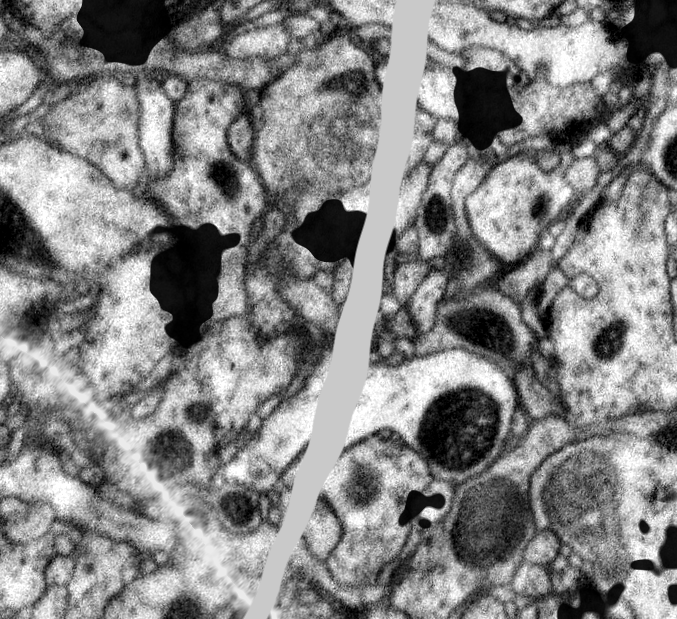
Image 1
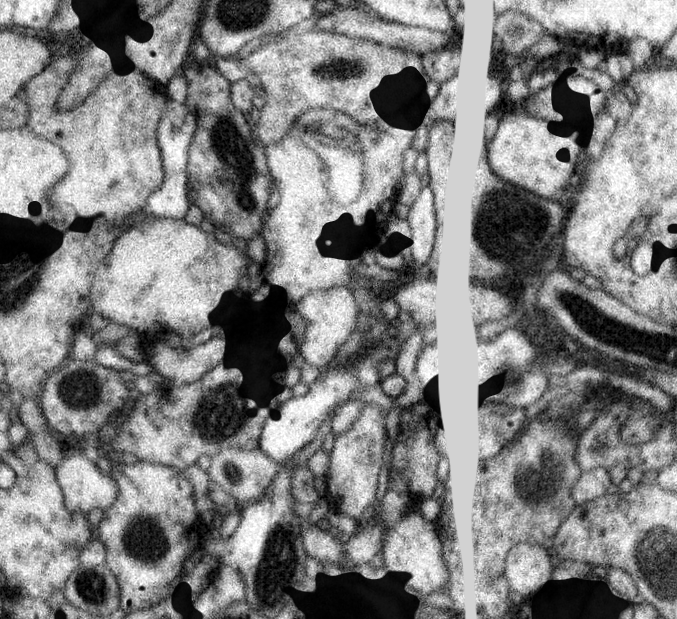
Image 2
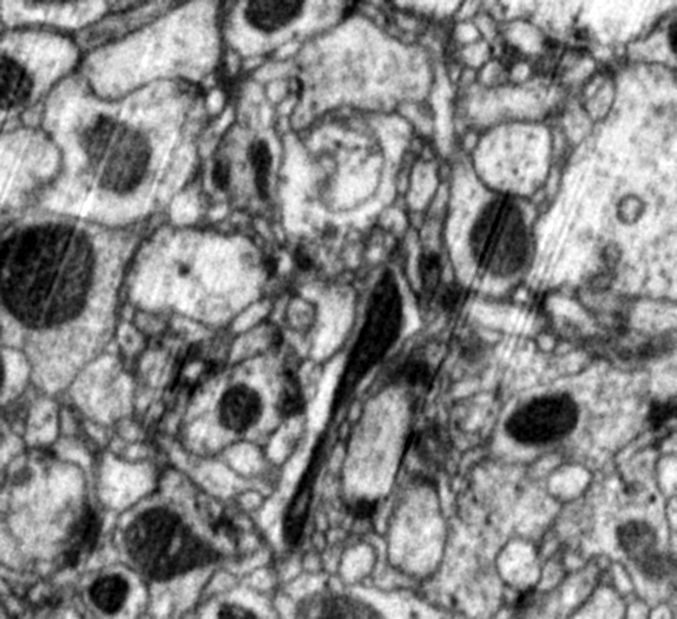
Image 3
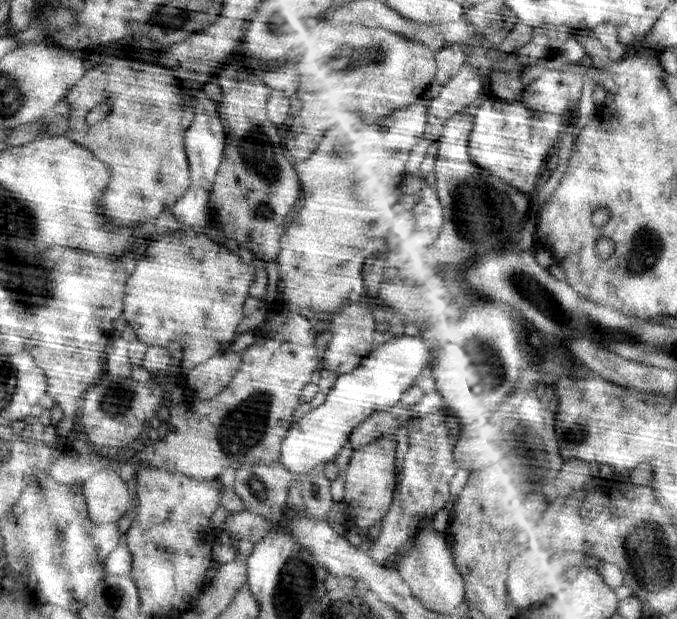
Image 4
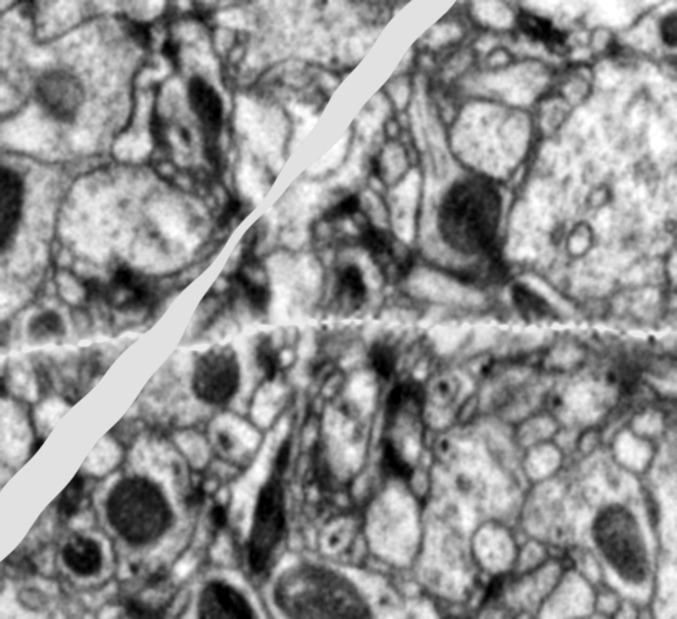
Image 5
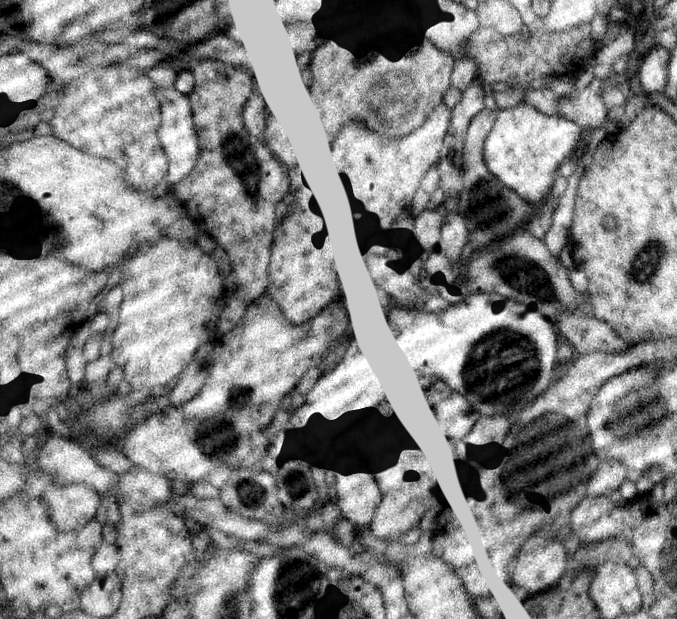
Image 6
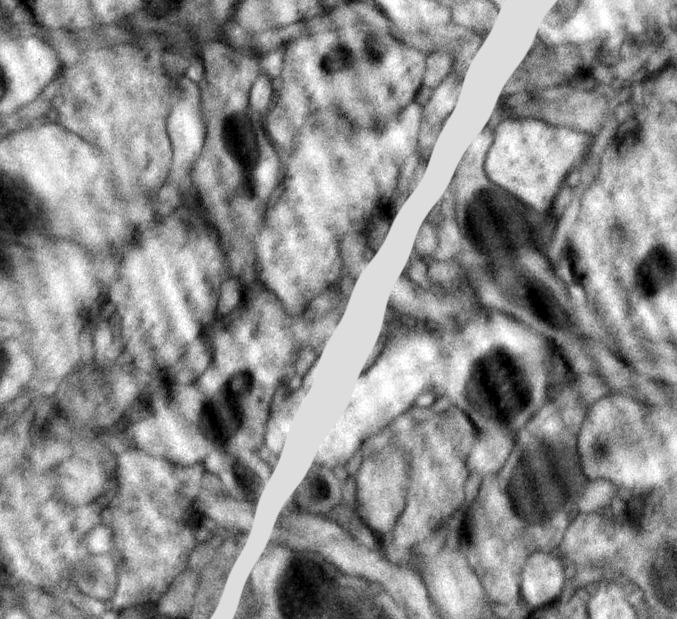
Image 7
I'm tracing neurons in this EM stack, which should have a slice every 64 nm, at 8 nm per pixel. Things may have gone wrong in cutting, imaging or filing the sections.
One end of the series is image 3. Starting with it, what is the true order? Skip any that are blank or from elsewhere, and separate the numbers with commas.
3, 5, 2, 4, 7, 6, 1

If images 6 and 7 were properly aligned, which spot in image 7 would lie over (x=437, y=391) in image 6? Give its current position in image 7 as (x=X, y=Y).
(x=442, y=410)

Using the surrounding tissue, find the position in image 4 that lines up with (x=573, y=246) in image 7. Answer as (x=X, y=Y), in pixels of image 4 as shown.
(x=555, y=229)

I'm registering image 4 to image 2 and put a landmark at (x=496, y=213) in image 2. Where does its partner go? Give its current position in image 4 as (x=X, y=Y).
(x=474, y=203)

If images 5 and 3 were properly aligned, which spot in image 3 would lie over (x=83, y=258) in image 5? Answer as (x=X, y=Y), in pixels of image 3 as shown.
(x=145, y=317)

